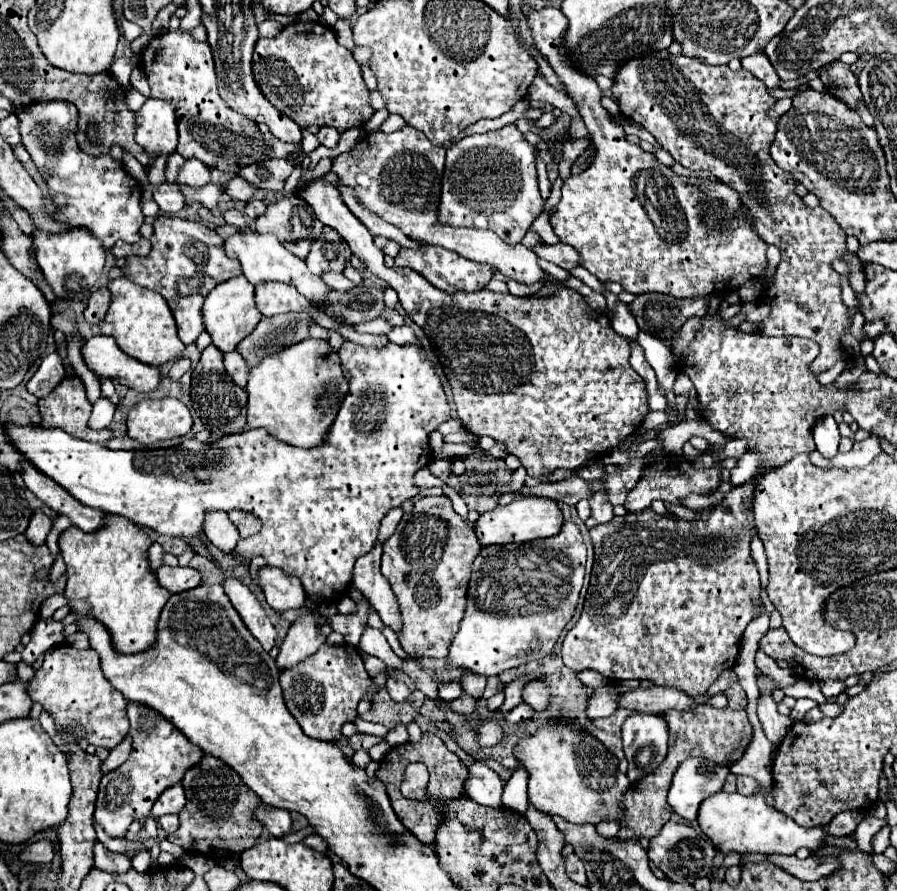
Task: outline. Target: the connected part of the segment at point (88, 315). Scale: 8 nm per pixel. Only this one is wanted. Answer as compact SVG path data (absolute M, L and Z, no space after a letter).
M99 288L89 298L89 304L85 308L85 320L89 324L99 324L105 318L105 314L109 310L109 304L111 304L111 292L109 292L109 288Z

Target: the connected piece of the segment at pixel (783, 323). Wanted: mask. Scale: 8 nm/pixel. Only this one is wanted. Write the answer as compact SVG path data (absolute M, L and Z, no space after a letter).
M663 50L639 60L629 60L623 66L623 72L615 76L615 86L611 88L611 92L621 108L621 114L651 132L675 162L693 172L711 172L717 180L735 188L741 196L743 206L747 206L753 218L753 228L757 230L757 234L767 244L775 244L781 250L781 262L775 268L775 274L767 280L767 286L761 294L761 302L765 302L771 312L755 332L767 336L793 334L815 340L821 346L821 358L817 358L809 366L813 374L827 372L839 360L847 360L841 336L849 332L851 316L849 308L841 300L841 276L833 270L833 260L843 260L847 252L847 234L827 210L823 210L821 206L805 206L803 200L795 194L797 180L771 160L769 148L775 140L779 118L769 116L769 110L775 106L777 98L769 94L767 86L743 68L731 72L727 66L707 66L701 60L683 54L673 56Z

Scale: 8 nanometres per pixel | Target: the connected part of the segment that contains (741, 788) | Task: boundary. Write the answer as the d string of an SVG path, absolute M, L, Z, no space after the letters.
M737 776L737 792L739 794L755 794L759 790L757 782L749 776Z

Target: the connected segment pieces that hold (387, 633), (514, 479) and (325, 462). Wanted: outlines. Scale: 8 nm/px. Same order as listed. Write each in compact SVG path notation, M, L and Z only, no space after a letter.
M383 626L381 631L384 634L384 636L386 637L387 641L389 642L389 645L391 646L392 650L400 658L413 659L413 660L419 659L419 658L411 658L411 657L405 655L405 652L403 652L403 649L401 648L399 641L397 640L396 633L391 628L389 628L387 626Z
M520 466L516 471L512 473L510 486L503 486L499 490L495 491L495 500L498 500L498 497L503 492L509 491L518 491L524 485L527 472L523 466Z
M345 340L339 348L339 356L341 356L341 364L343 364L343 372L349 378L349 392L341 404L341 410L335 418L335 422L331 424L331 428L327 430L327 438L323 440L321 446L315 448L295 448L291 444L285 444L281 440L277 440L275 436L271 436L265 428L253 428L241 434L229 434L229 436L221 436L215 442L199 442L189 438L187 444L179 444L179 446L171 446L171 448L153 448L153 450L109 450L107 446L99 446L95 442L87 442L81 438L75 438L63 430L43 430L39 426L33 428L15 428L11 430L11 434L15 436L15 446L19 448L19 452L23 452L23 456L27 456L27 460L31 460L31 464L35 464L41 472L45 472L49 478L53 478L57 484L61 484L73 498L77 498L81 504L87 504L91 508L99 508L103 512L109 514L119 514L129 518L131 522L139 524L139 526L147 526L153 528L159 534L171 536L171 538L179 538L179 540L201 540L201 532L203 532L203 524L205 524L205 514L211 510L221 510L221 512L229 512L229 510L243 510L243 512L251 512L253 516L257 516L263 522L263 528L259 534L239 540L235 546L235 562L249 566L249 562L255 556L263 556L267 560L269 568L281 568L287 574L295 574L301 578L303 582L303 590L307 596L319 596L321 604L337 604L351 586L351 578L353 578L353 564L359 556L363 556L365 552L369 552L369 548L373 548L375 540L377 540L377 532L379 532L379 522L381 518L395 506L401 506L405 500L413 498L415 494L419 494L419 488L413 484L413 474L423 468L429 460L431 460L431 450L429 450L429 434L445 420L449 420L449 404L443 392L443 386L435 374L435 368L431 364L431 360L427 358L425 350L421 346L397 346L397 344L387 344L383 348L367 348L367 346L357 346L349 340Z

